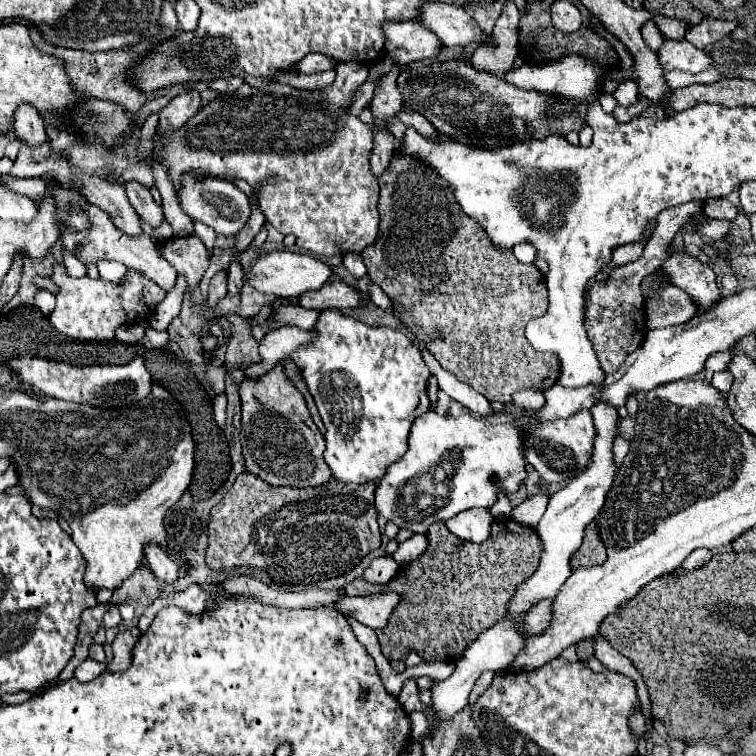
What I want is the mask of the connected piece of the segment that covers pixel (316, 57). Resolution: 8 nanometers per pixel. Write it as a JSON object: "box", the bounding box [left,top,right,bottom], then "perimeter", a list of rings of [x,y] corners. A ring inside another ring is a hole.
{"box":[296,54,338,74],"perimeter":[[[308,54],[300,64],[296,64],[298,74],[314,74],[314,72],[324,72],[332,70],[338,62],[334,58],[328,58],[326,54]]]}

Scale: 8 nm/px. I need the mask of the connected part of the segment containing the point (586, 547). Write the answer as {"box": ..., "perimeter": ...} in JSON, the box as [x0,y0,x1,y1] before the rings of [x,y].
{"box":[570,522,606,568],"perimeter":[[[592,522],[586,528],[584,542],[582,542],[580,550],[572,556],[570,564],[572,564],[572,568],[580,568],[580,566],[596,566],[596,564],[602,564],[604,560],[606,560],[606,550],[598,536],[598,526],[596,526],[596,522]]]}

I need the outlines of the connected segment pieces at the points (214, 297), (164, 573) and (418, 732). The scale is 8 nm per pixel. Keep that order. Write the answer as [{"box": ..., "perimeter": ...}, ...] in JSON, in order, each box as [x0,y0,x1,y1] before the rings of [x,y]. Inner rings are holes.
[{"box":[208,270,228,306],"perimeter":[[[226,270],[216,272],[216,276],[212,278],[212,282],[210,282],[210,294],[208,294],[208,304],[210,306],[218,304],[218,300],[222,300],[226,296],[226,292],[228,292],[226,278],[228,278],[228,272]]]},{"box":[144,542,178,584],"perimeter":[[[148,542],[148,546],[144,546],[144,560],[148,562],[156,578],[162,580],[164,584],[172,584],[178,578],[178,566],[168,556],[168,552],[162,550],[158,544]]]},{"box":[410,712,428,740],"perimeter":[[[412,712],[410,722],[412,722],[412,738],[414,740],[420,740],[424,734],[428,734],[428,720],[422,712]]]}]

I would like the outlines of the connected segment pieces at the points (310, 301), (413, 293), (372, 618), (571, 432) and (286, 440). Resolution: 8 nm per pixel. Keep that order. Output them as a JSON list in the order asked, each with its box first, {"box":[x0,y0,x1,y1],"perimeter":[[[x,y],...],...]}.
[{"box":[300,276,366,310],"perimeter":[[[332,276],[320,290],[302,294],[300,296],[300,306],[316,308],[316,310],[326,310],[326,308],[358,310],[358,308],[366,308],[366,302],[358,294],[356,288],[346,284],[342,278]]]},{"box":[362,144,560,404],"perimeter":[[[396,144],[388,168],[378,178],[380,228],[376,242],[362,252],[372,282],[392,298],[400,322],[432,352],[440,366],[490,402],[510,404],[512,394],[518,390],[530,388],[544,392],[552,388],[560,376],[560,360],[556,354],[536,352],[524,336],[526,324],[536,316],[544,316],[548,310],[544,274],[534,264],[518,262],[512,250],[496,250],[488,242],[488,234],[460,212],[448,182],[428,164],[400,154],[400,150],[402,144]]]},{"box":[334,590,400,630],"perimeter":[[[390,590],[372,596],[356,596],[356,598],[344,596],[338,604],[334,604],[334,608],[340,610],[342,614],[352,614],[360,624],[372,630],[382,630],[388,622],[388,616],[398,606],[398,602],[400,594]]]},{"box":[526,410,596,484],"perimeter":[[[580,410],[564,420],[550,420],[528,426],[526,436],[526,460],[534,466],[544,482],[560,482],[566,484],[572,478],[580,476],[588,466],[594,450],[596,428],[592,422],[590,410]]]},{"box":[240,366,332,488],"perimeter":[[[274,366],[266,376],[262,376],[258,382],[254,382],[254,380],[244,380],[242,384],[240,384],[240,398],[242,398],[242,432],[240,432],[240,442],[242,442],[242,454],[244,454],[244,458],[246,458],[246,472],[250,472],[250,474],[254,474],[254,476],[258,476],[260,480],[264,480],[264,482],[268,482],[268,484],[272,484],[272,486],[292,486],[292,488],[306,488],[308,484],[310,486],[320,486],[320,484],[324,484],[324,482],[328,482],[330,480],[330,476],[332,476],[332,472],[328,470],[328,464],[324,462],[324,458],[322,458],[322,452],[324,452],[324,436],[320,434],[320,430],[316,428],[316,424],[312,422],[312,418],[310,418],[310,414],[308,414],[308,408],[306,408],[306,402],[304,402],[304,396],[294,388],[294,384],[284,376],[284,370],[282,370],[282,366]]]}]

